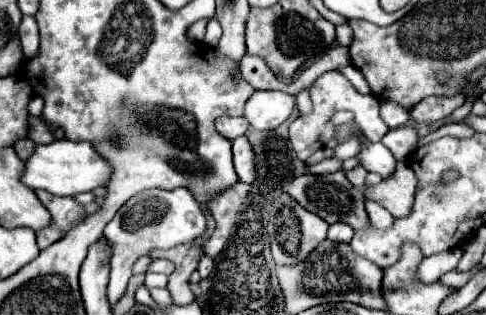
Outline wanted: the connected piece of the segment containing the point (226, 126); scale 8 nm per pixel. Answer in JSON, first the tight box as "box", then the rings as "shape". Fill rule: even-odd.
{"box":[215,117,249,141],"shape":[[[219,117],[219,119],[215,121],[215,127],[217,127],[217,131],[219,131],[223,137],[227,137],[229,141],[233,141],[235,137],[245,135],[249,123],[247,123],[245,117]]]}

